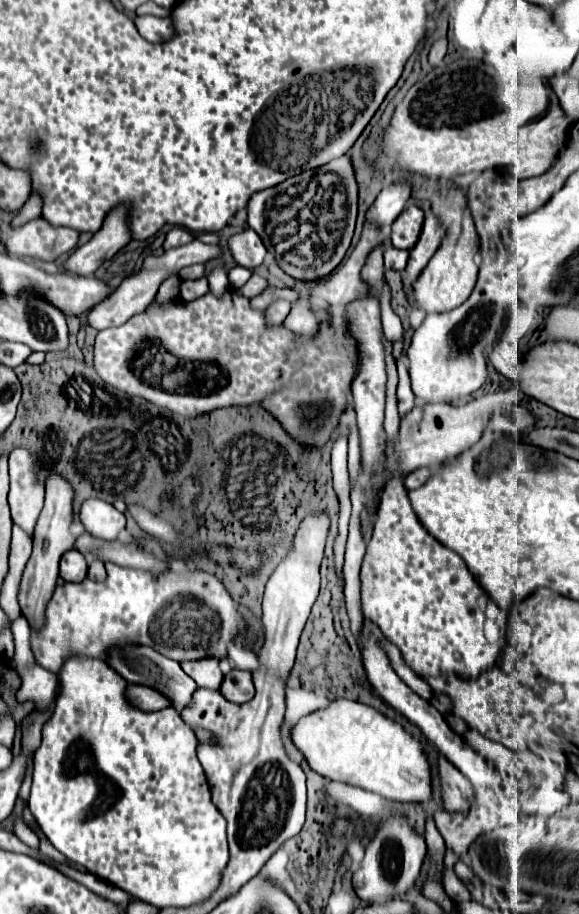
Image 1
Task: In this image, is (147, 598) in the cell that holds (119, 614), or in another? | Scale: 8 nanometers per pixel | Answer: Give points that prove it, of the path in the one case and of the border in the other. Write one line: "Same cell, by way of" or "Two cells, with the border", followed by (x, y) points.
Same cell, by way of (120, 602)

